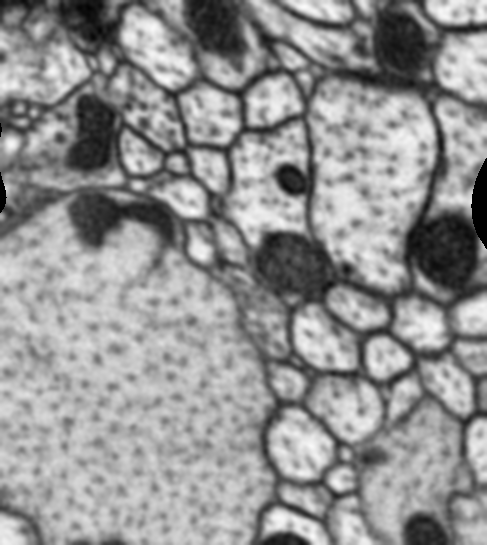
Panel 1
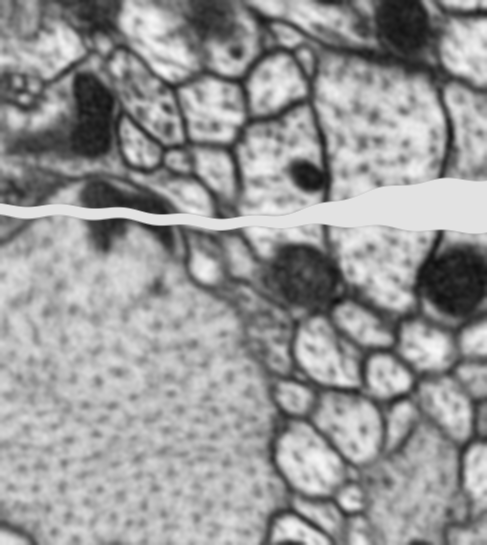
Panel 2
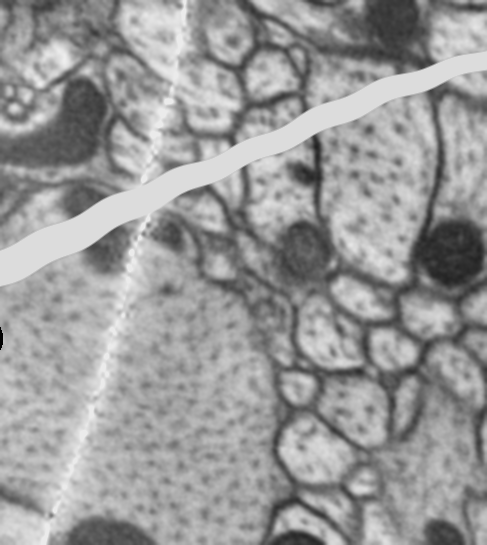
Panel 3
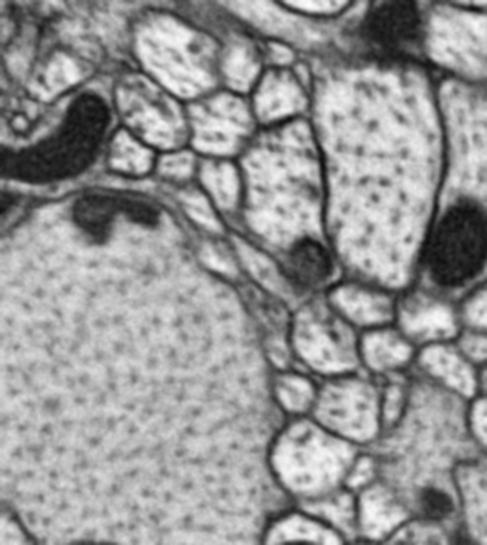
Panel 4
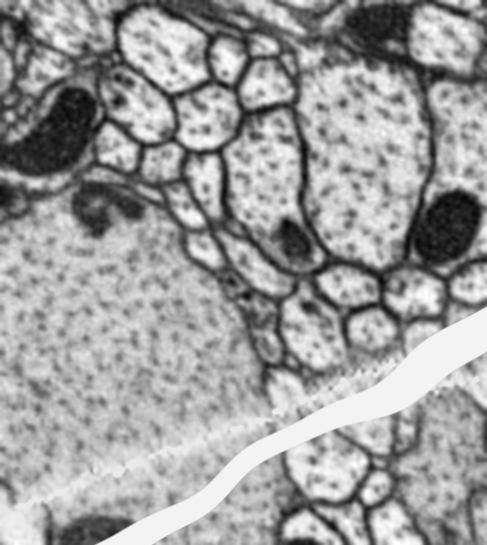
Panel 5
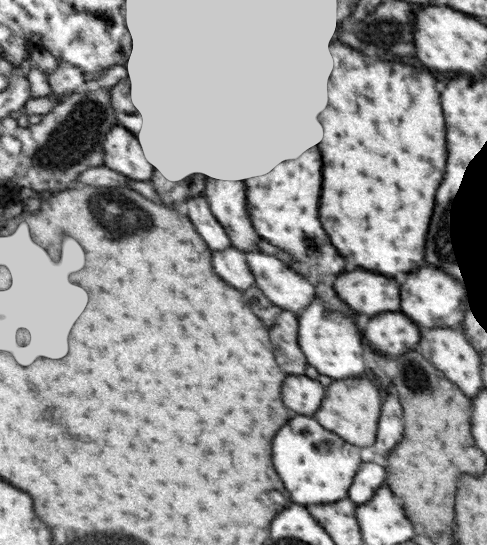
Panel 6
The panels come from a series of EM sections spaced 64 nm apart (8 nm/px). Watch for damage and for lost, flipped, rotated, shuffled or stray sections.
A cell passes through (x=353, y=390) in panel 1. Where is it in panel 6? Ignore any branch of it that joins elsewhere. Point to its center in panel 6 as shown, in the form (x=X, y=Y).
(x=352, y=408)

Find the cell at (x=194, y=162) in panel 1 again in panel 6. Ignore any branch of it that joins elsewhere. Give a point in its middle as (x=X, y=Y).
(x=226, y=194)

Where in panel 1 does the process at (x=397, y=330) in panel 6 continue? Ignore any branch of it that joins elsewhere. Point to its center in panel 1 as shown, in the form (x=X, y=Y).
(x=383, y=359)

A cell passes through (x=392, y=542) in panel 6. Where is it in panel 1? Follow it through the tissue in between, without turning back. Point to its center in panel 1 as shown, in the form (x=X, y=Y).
(x=351, y=539)

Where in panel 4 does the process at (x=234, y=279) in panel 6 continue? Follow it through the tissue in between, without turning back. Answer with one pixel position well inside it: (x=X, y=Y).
(x=217, y=254)

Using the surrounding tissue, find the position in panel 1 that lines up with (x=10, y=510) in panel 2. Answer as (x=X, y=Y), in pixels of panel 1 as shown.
(x=13, y=492)

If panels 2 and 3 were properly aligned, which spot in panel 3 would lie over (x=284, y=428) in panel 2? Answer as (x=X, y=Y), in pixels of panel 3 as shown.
(x=286, y=418)

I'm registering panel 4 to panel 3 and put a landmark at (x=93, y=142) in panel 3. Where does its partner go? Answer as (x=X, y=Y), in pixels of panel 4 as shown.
(x=95, y=152)

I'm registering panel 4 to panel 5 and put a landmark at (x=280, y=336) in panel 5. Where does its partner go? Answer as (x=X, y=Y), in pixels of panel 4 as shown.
(x=294, y=345)

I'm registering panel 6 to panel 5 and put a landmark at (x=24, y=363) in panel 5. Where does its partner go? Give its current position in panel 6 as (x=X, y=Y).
(x=44, y=377)

